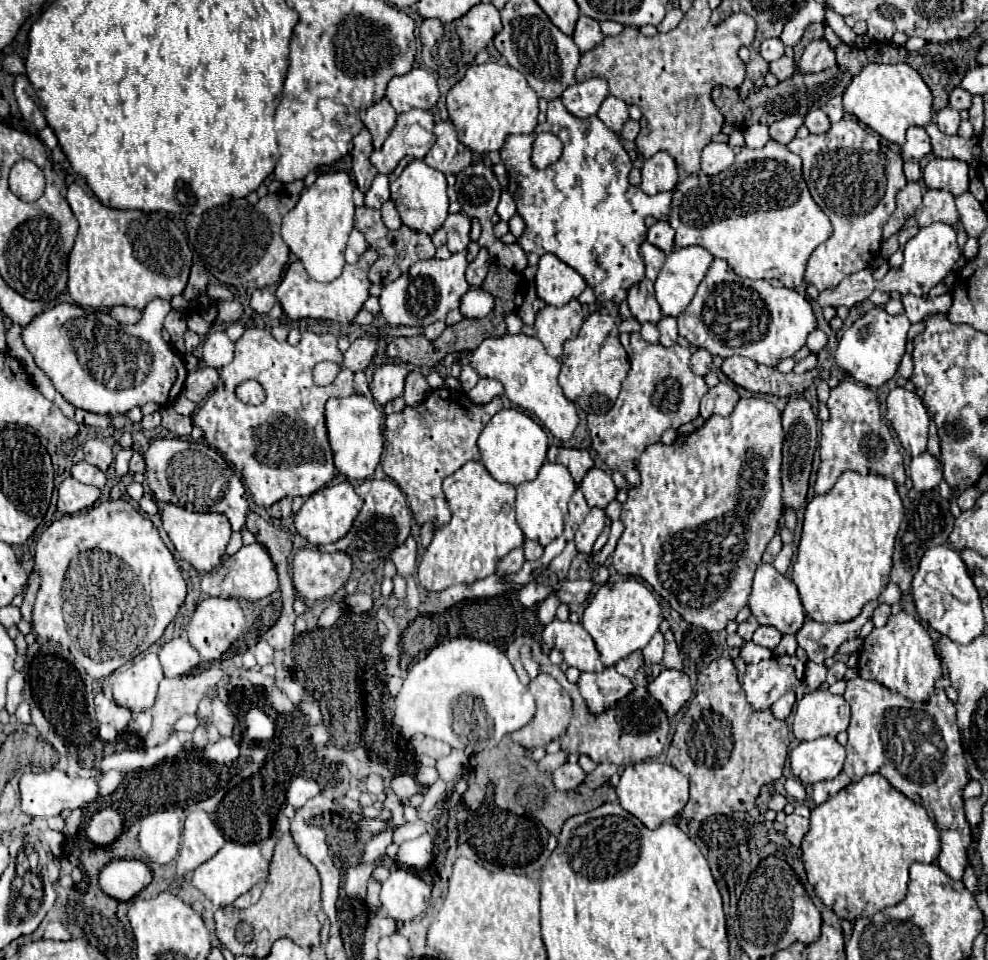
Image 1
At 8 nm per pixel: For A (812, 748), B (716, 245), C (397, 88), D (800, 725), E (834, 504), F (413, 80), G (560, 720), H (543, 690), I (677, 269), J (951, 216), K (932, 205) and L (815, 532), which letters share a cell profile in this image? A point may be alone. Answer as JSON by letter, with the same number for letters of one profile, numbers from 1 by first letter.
{"A":1,"B":2,"C":3,"D":4,"E":5,"F":3,"G":6,"H":6,"I":7,"J":8,"K":8,"L":5}

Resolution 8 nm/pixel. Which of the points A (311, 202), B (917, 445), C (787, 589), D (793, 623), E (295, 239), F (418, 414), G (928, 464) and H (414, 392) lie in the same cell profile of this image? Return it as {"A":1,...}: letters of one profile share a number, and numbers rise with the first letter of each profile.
{"A":1,"B":2,"C":3,"D":3,"E":1,"F":4,"G":5,"H":6}

